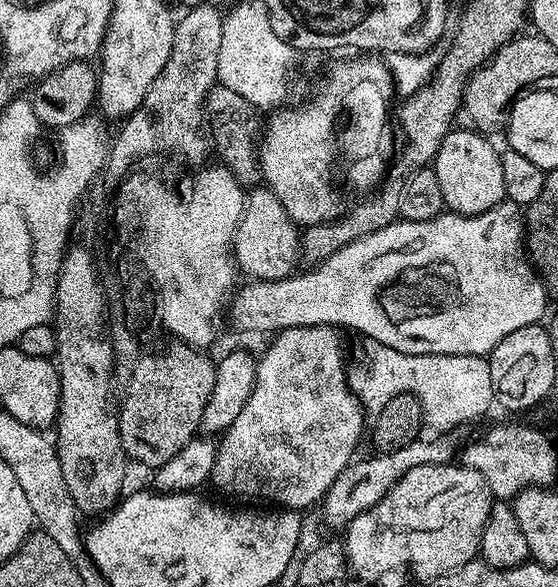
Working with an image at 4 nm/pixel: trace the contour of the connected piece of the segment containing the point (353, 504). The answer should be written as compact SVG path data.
M447 434L440 435L440 440L427 440L420 438L409 442L407 448L402 448L396 452L379 452L371 456L368 460L352 462L347 465L345 471L340 474L329 486L326 495L321 501L322 519L326 527L346 529L357 514L367 512L373 506L385 498L385 494L393 485L403 477L413 466L425 466L426 464L446 464L452 459L451 456L451 436Z

